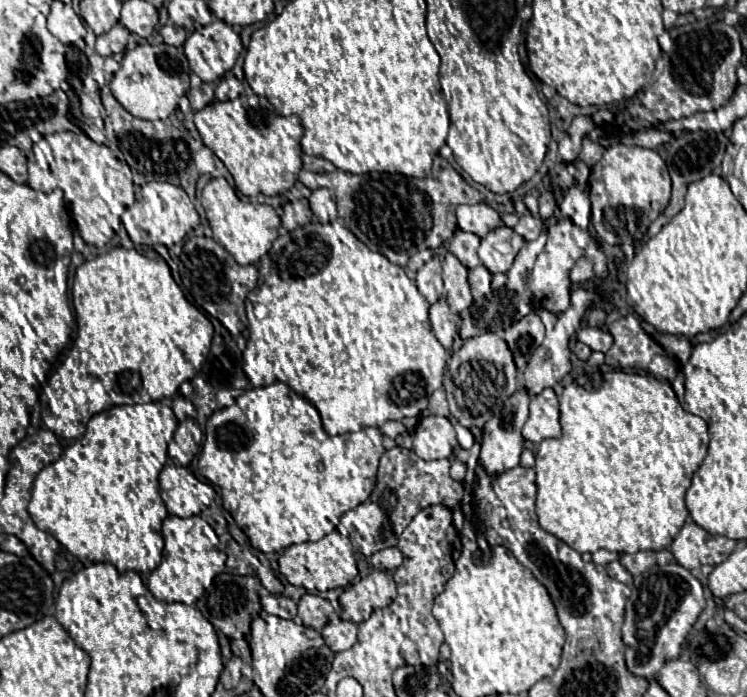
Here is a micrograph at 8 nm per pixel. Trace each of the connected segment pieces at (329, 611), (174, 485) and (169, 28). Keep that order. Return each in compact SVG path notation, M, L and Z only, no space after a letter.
M306 592L299 600L299 612L297 612L301 622L317 632L321 632L327 622L338 618L329 601L319 596L319 593L321 592Z
M165 464L159 474L161 498L169 510L179 518L189 518L201 514L215 498L215 490L199 482L187 468Z
M175 24L163 26L163 28L161 28L161 36L163 36L165 42L171 44L171 46L183 46L183 42L185 42L185 38L187 38L185 30L179 28L179 26L175 26Z

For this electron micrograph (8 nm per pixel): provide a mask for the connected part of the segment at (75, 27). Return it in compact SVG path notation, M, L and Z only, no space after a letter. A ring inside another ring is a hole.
M63 2L51 4L51 14L47 16L47 28L63 44L75 44L77 40L81 40L81 36L85 36L85 24L81 16L77 16L75 10Z

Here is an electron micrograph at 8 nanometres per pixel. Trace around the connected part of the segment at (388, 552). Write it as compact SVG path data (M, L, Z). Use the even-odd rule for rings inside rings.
M385 548L371 556L371 564L375 570L395 572L401 566L401 562L403 562L403 554L399 552L399 548Z

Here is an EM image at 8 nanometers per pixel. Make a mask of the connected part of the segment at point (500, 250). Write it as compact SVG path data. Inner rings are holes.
M499 226L481 238L479 258L489 272L507 272L523 244L525 240L513 228Z

